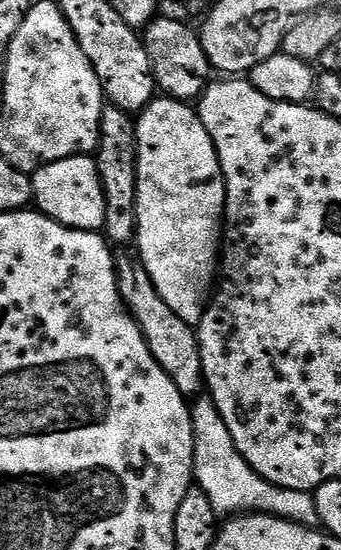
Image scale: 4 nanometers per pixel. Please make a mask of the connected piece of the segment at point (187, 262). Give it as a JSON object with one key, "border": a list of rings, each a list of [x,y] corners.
{"border":[[[156,97],[138,112],[137,145],[137,244],[138,258],[149,273],[157,293],[181,317],[181,321],[197,325],[217,283],[221,266],[221,240],[227,210],[227,186],[217,149],[201,121],[198,110],[190,102],[170,97]]]}

